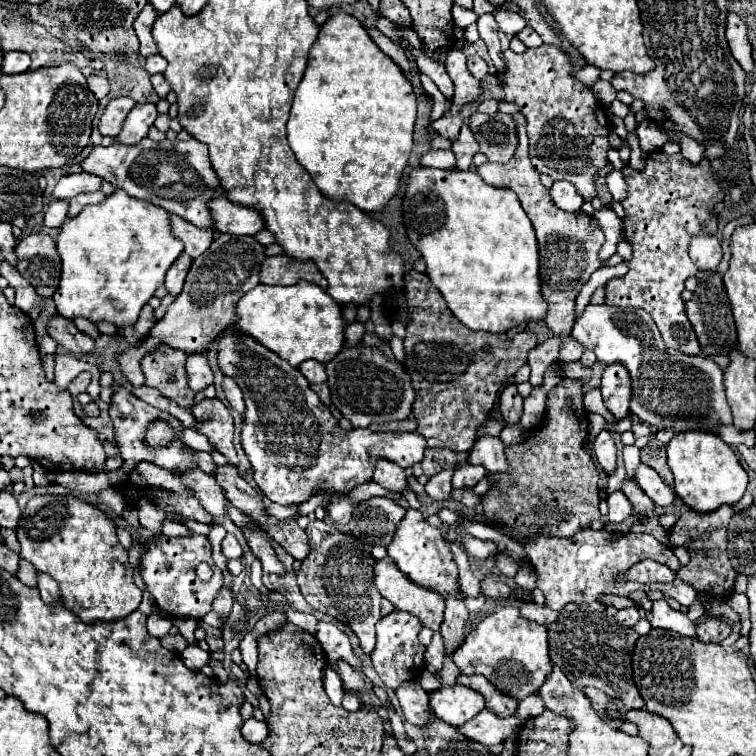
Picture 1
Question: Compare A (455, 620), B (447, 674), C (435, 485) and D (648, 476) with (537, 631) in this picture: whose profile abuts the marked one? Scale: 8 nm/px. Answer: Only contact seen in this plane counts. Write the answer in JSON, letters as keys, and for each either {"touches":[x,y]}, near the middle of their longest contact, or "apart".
{"A":{"touches":[461,643]},"B":{"touches":[455,664]},"C":"apart","D":"apart"}

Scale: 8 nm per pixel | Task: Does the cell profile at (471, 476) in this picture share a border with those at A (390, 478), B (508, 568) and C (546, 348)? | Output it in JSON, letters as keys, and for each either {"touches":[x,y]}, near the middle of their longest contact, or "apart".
{"A":"apart","B":"apart","C":"apart"}

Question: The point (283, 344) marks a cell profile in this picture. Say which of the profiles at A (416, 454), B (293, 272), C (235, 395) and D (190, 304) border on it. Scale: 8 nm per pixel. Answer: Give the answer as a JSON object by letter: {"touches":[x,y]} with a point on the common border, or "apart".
{"A":{"touches":[265,347]},"B":{"touches":[294,284]},"C":"apart","D":{"touches":[238,301]}}

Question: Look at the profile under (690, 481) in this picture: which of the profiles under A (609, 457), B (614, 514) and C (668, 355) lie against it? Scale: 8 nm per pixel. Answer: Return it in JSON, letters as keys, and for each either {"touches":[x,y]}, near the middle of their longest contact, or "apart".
{"A":"apart","B":"apart","C":{"touches":[693,429]}}

